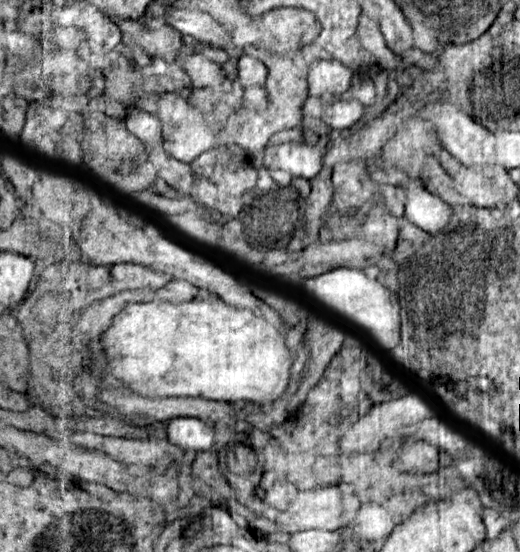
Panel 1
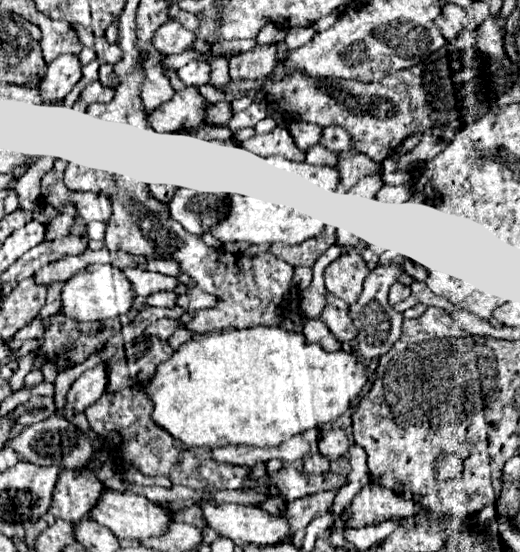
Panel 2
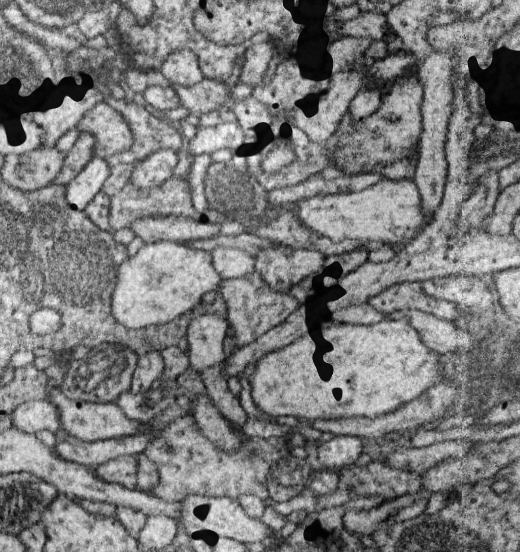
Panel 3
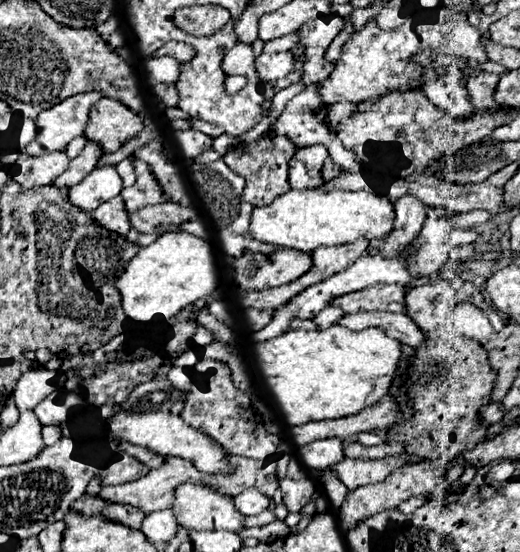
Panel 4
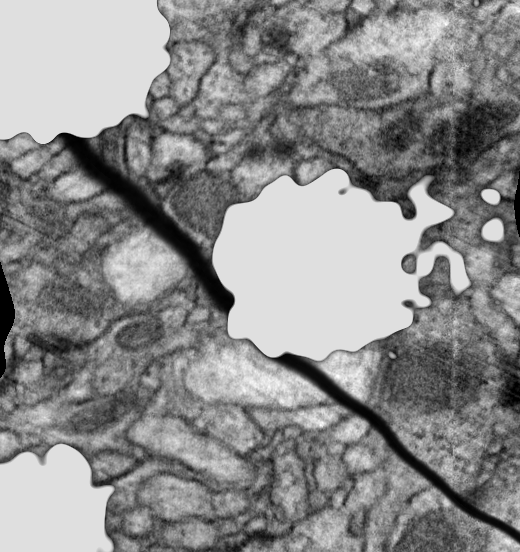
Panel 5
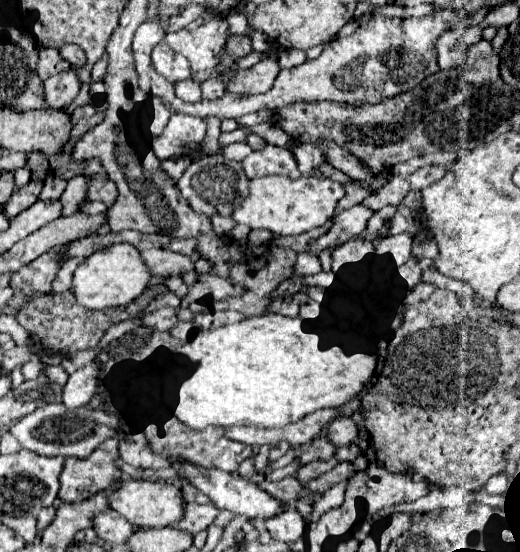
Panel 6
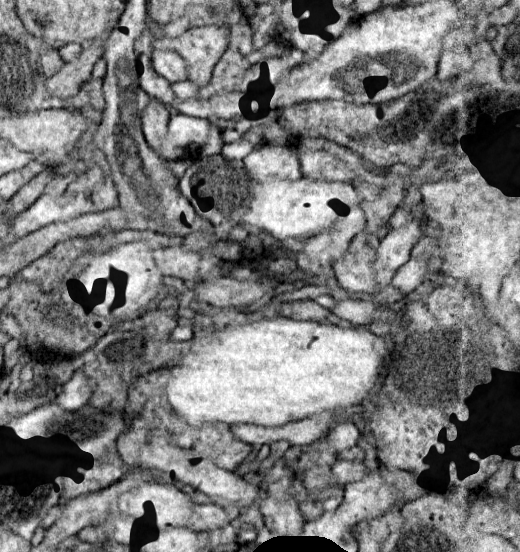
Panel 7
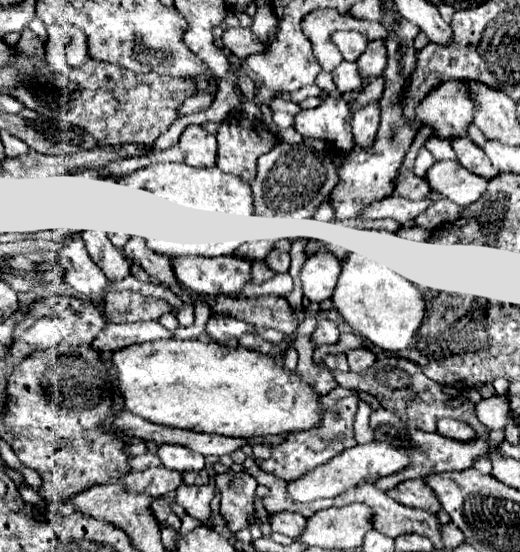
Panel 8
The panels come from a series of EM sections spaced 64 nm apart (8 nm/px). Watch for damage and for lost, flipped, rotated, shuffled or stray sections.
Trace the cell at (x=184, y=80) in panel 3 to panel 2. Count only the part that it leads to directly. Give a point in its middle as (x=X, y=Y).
(x=172, y=38)

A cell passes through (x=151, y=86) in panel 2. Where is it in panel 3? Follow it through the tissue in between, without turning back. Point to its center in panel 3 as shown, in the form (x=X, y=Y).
(x=159, y=167)

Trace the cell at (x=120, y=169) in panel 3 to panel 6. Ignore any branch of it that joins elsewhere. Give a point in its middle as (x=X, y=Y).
(x=76, y=193)

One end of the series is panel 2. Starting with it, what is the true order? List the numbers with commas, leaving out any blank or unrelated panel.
2, 6, 7, 5, 8, 4, 1, 3

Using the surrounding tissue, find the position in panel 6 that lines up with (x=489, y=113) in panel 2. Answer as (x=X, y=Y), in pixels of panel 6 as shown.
(x=481, y=142)

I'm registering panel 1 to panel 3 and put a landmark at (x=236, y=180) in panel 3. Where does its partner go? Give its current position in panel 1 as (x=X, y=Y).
(x=267, y=205)

